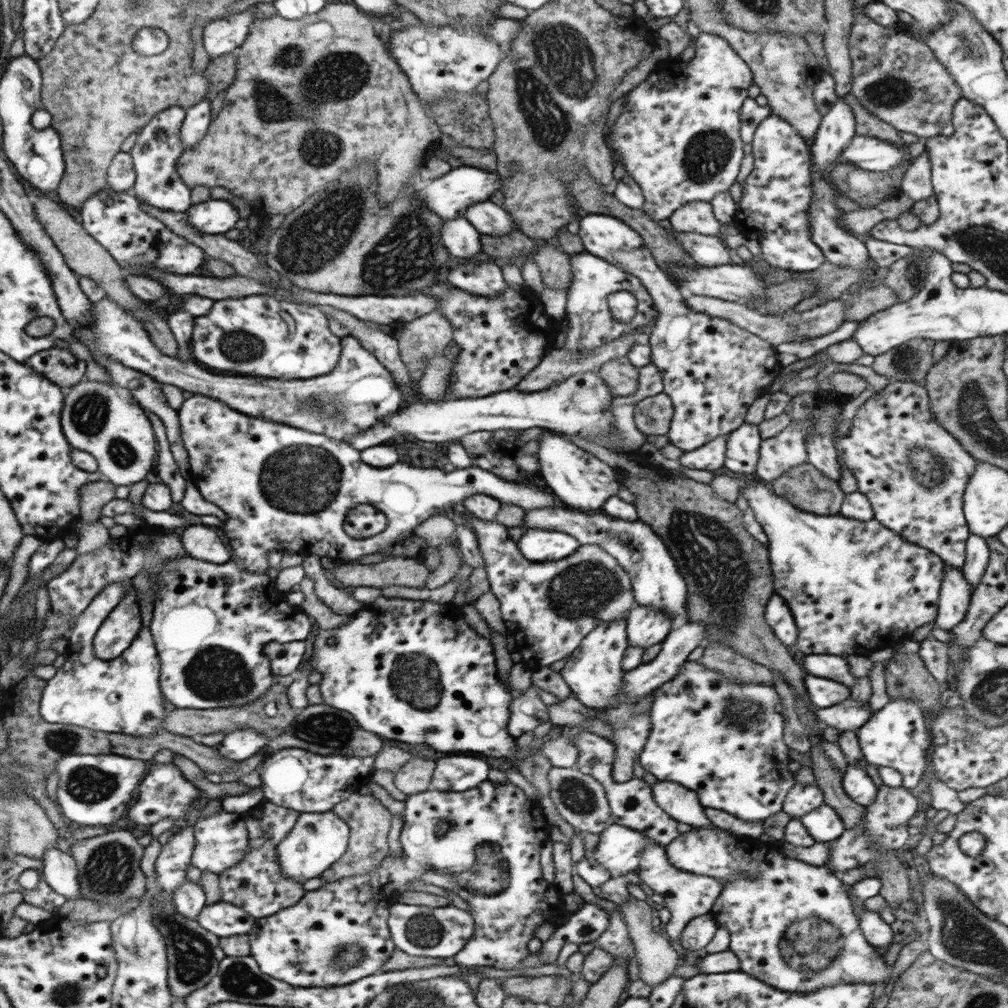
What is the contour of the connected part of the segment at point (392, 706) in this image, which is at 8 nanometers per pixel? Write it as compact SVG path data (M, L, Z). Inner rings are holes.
M379 596L372 603L363 604L348 623L340 624L335 629L318 629L314 640L315 659L312 660L314 671L320 672L322 681L319 683L322 703L337 710L348 712L356 718L359 728L382 738L397 740L408 744L426 743L438 752L474 752L474 756L494 756L494 758L510 758L516 754L515 738L508 735L510 705L514 698L498 677L494 647L488 639L476 633L463 617L463 613L452 603L440 604L430 600L412 600L397 597ZM334 637L336 643L328 645L327 639Z

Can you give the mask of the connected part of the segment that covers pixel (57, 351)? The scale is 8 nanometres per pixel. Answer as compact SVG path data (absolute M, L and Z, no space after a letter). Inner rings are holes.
M54 346L48 350L38 351L25 364L62 389L88 381L88 364L84 360L79 360L68 349Z

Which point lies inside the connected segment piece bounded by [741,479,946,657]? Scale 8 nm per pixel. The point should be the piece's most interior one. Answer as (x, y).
(854, 587)

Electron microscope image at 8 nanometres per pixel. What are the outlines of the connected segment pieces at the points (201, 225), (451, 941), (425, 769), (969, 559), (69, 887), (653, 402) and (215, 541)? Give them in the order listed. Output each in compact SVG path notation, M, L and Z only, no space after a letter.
M208 200L190 206L186 211L186 222L198 232L208 236L224 235L226 230L234 228L238 222L236 208L226 200Z
M396 902L391 906L387 923L390 936L398 950L413 957L444 959L456 956L473 936L475 928L473 916L452 904L430 908Z
M412 757L395 773L393 789L404 795L414 795L425 792L431 787L436 758Z
M971 534L965 542L965 563L961 568L965 579L973 590L980 582L989 561L989 552L985 538Z
M51 848L44 856L41 878L58 894L67 899L82 899L78 880L78 869L74 857L58 848Z
M664 392L649 396L637 402L632 418L638 430L646 436L666 435L673 419L673 402Z
M189 525L181 532L188 557L224 564L230 560L230 550L216 530L208 525Z

